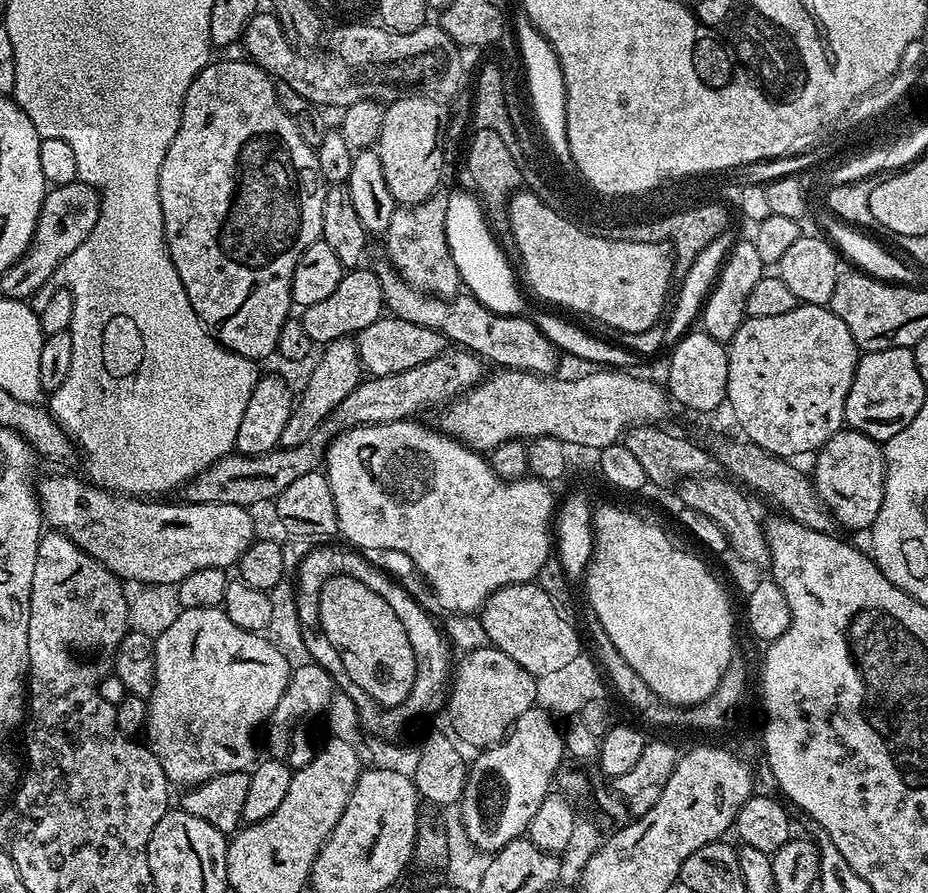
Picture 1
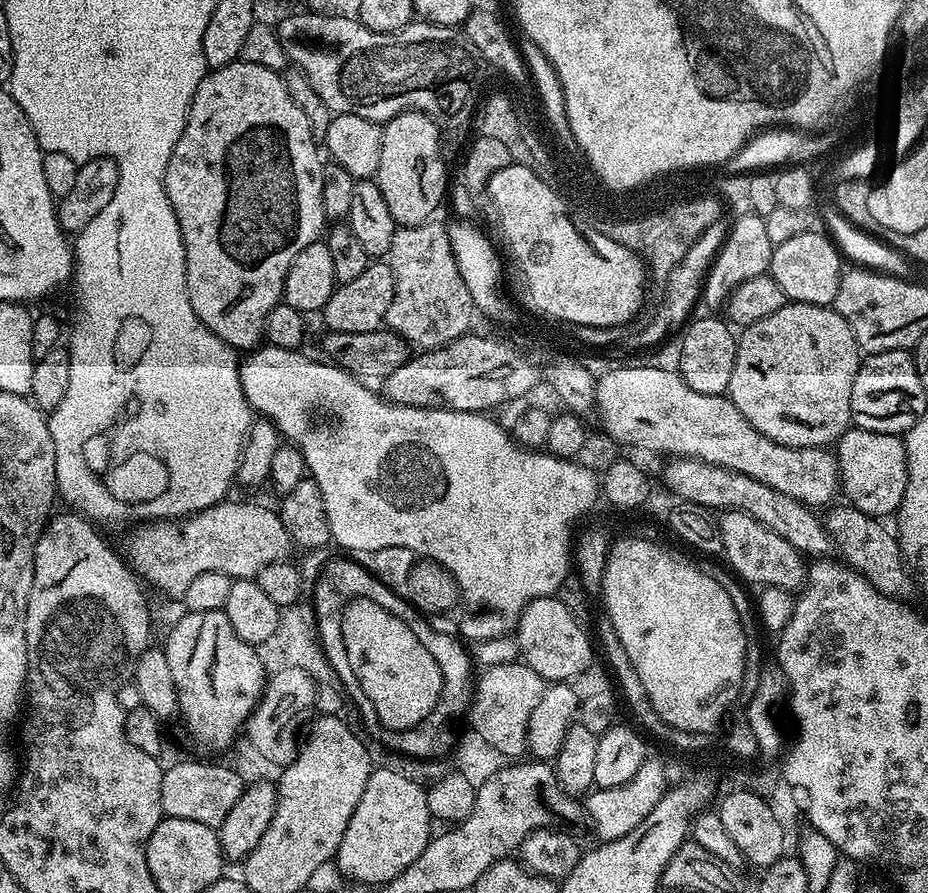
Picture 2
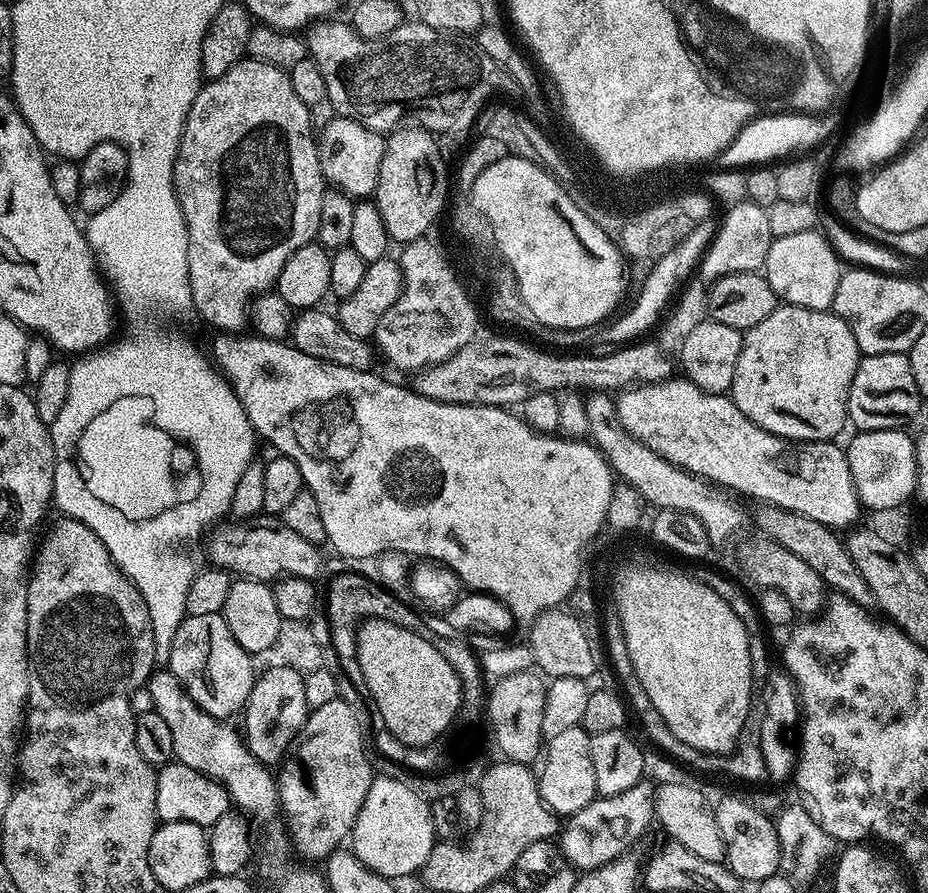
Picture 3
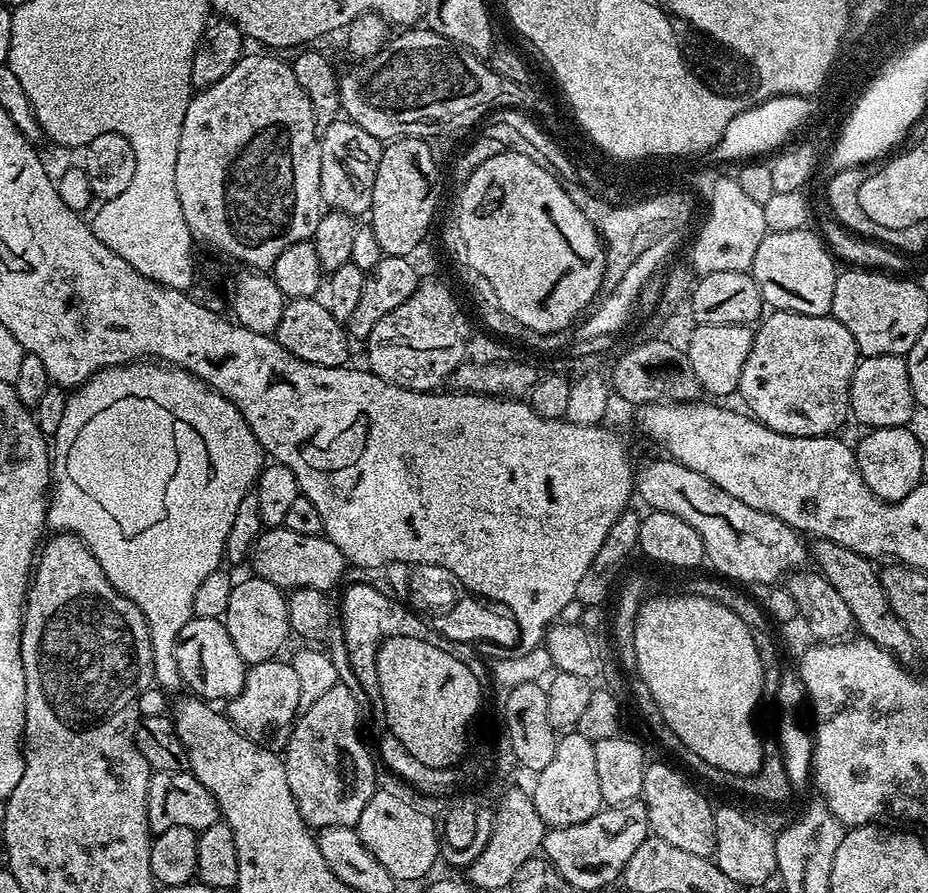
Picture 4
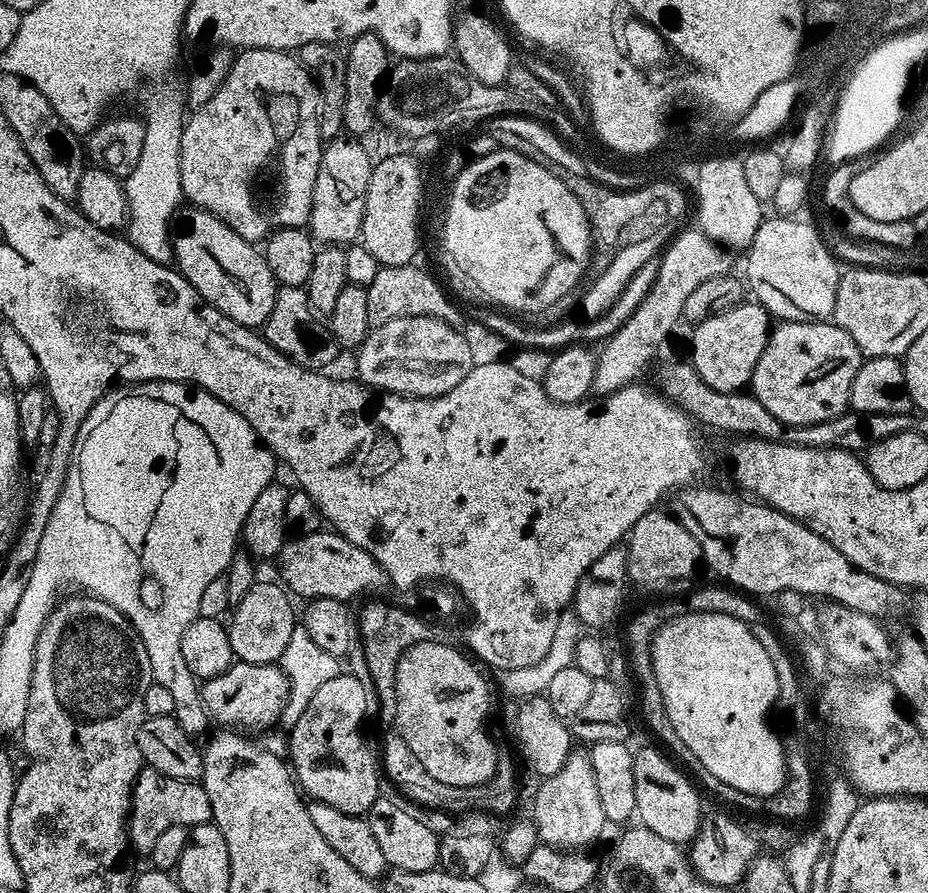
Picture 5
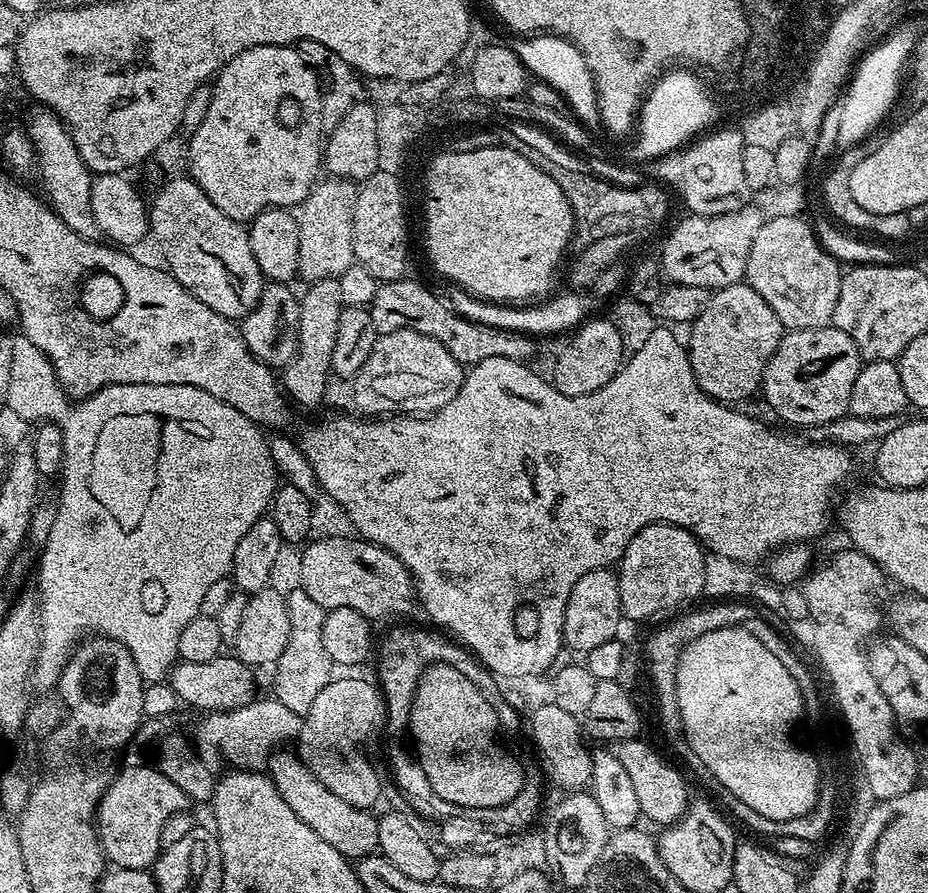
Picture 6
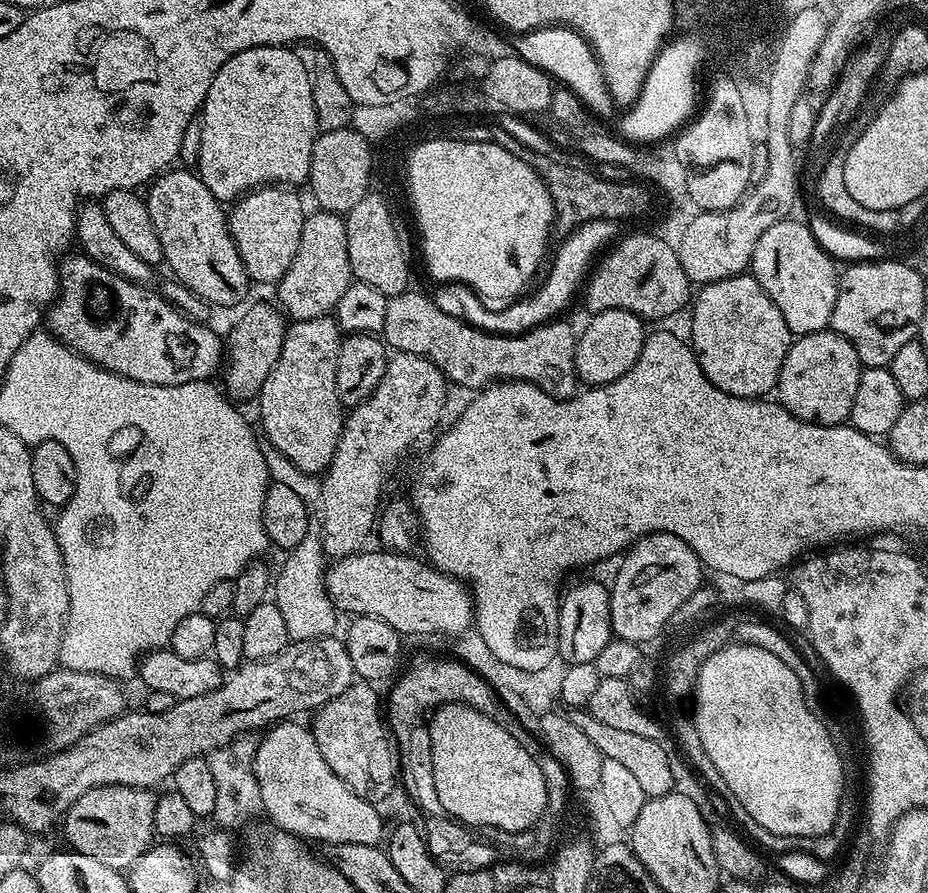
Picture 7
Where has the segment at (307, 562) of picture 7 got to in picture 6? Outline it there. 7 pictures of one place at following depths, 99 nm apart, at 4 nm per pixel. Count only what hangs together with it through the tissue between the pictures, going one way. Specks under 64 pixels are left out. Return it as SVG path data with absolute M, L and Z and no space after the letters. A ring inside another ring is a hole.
M293 590L292 593L289 591L286 599L290 614L290 642L286 642L282 658L278 658L274 665L274 699L303 718L310 706L314 706L314 698L318 698L318 694L322 694L322 690L326 690L326 686L334 679L334 665L330 654L326 654L326 646L322 646L322 622L326 610L318 606L310 594L299 590Z

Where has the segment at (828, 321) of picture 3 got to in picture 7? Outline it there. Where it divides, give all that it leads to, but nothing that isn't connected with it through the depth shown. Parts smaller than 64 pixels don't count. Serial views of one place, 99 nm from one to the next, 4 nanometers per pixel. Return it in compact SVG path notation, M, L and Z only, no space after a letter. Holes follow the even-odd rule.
M825 330L796 336L782 362L774 396L800 420L811 424L843 424L854 406L861 371L854 346L837 332Z

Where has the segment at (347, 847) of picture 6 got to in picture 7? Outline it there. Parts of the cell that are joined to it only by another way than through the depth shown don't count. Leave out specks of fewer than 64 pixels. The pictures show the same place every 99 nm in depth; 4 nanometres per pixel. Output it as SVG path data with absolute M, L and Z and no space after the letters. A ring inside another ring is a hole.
M289 718L277 722L259 737L252 758L254 778L260 791L263 815L273 820L277 829L299 836L301 841L320 840L321 845L338 842L359 842L377 846L385 839L386 827L373 801L362 798L326 766L320 757L311 727L295 724Z

